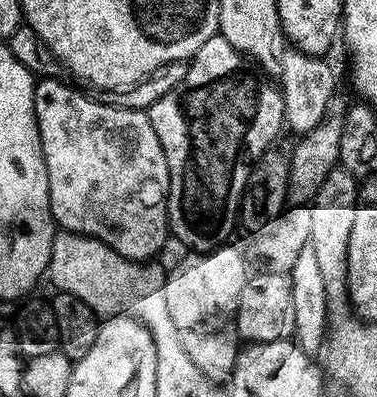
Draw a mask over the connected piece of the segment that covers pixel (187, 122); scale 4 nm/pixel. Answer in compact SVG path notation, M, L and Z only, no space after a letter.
M218 33L203 44L203 49L193 54L187 77L183 77L171 93L163 93L163 97L148 109L151 129L155 129L155 137L159 137L159 145L163 145L163 153L167 157L169 229L194 252L204 253L222 246L233 227L235 231L239 223L241 195L249 174L261 156L276 144L273 142L277 134L283 131L285 110L281 93L269 83L272 83L270 76L258 70L245 52L235 49L231 41Z

